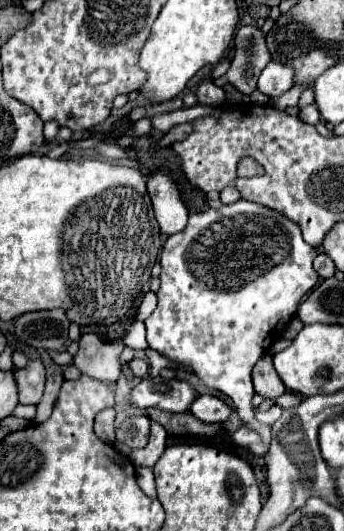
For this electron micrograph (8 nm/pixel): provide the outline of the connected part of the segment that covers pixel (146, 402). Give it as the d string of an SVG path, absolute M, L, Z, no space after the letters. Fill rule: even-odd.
M146 377L138 385L134 385L128 403L138 409L156 407L170 413L184 413L196 401L198 391L180 379L162 379L162 377Z

